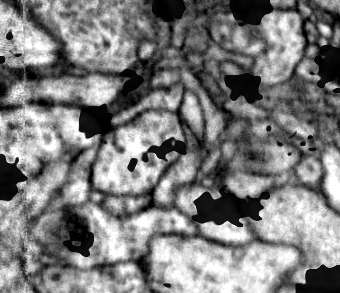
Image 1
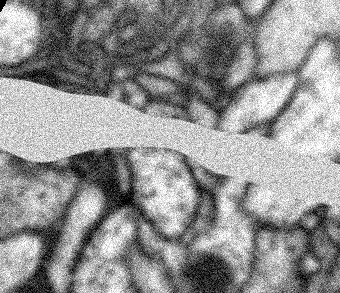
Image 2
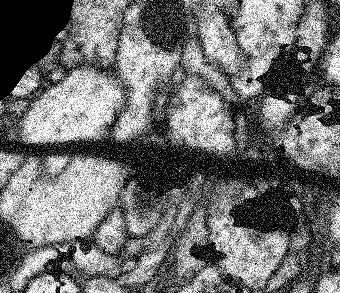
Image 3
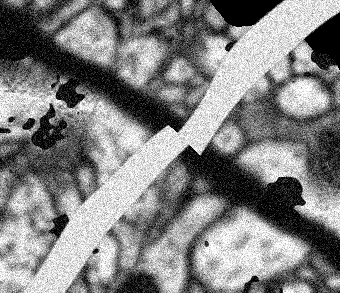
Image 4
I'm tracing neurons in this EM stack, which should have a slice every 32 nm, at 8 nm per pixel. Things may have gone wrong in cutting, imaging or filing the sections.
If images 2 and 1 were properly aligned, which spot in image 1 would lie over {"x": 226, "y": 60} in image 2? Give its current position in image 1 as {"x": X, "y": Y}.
{"x": 246, "y": 168}

